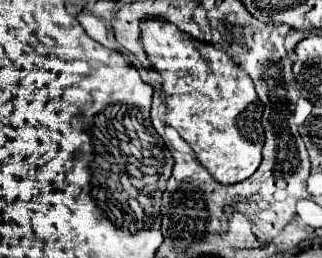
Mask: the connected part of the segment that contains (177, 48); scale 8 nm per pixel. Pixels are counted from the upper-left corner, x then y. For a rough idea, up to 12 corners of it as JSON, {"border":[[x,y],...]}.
{"border":[[163,19],[141,23],[165,123],[221,185],[261,163],[247,73]]}

